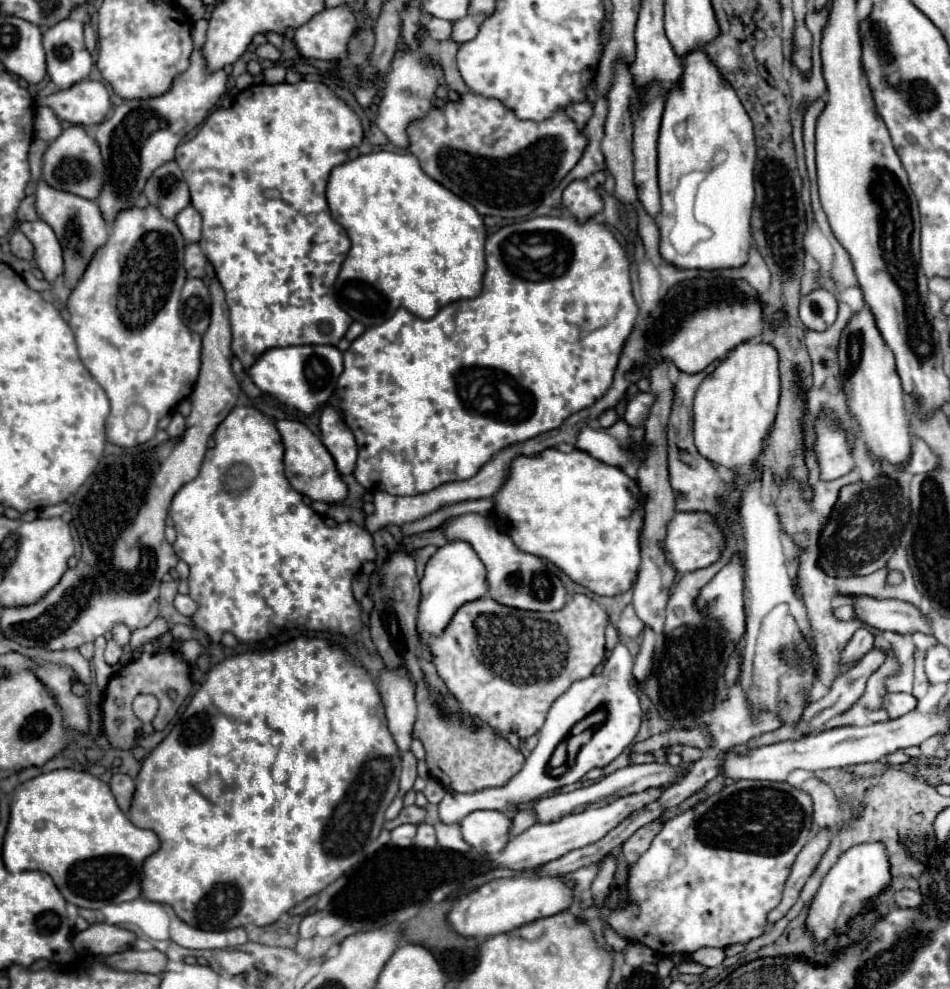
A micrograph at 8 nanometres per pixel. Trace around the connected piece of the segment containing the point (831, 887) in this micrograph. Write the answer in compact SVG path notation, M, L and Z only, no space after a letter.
M865 843L851 847L825 875L815 895L815 901L809 909L807 929L815 933L817 941L827 941L833 933L845 931L849 919L867 911L869 899L879 895L887 885L889 885L889 861L885 847L881 843Z

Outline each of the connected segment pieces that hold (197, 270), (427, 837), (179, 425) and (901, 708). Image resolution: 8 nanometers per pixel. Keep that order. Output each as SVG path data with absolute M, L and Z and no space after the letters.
M197 243L193 245L187 245L185 247L185 271L187 271L187 277L199 277L203 279L207 275L207 259L201 251L201 247Z
M421 823L421 825L417 825L415 845L417 845L417 847L421 847L421 849L433 849L433 847L437 845L433 825L429 825L429 823Z
M175 413L167 427L167 433L171 439L179 439L183 435L183 431L185 431L185 417L181 413Z
M887 693L883 707L889 713L889 719L897 719L909 711L913 711L917 705L917 699L909 693Z

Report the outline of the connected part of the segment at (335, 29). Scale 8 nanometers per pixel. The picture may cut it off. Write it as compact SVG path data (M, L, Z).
M347 5L325 9L295 29L293 45L305 59L335 61L345 53L345 41L353 37L357 19Z

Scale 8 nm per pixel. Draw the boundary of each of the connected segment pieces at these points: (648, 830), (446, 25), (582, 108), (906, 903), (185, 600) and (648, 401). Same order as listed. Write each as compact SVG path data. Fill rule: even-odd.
M655 819L655 821L651 821L651 823L643 825L641 829L637 829L637 831L623 843L623 855L625 855L625 859L627 859L629 865L635 865L637 859L649 849L653 837L661 831L661 827L663 827L663 821L661 821L661 819Z
M433 17L433 19L429 19L429 21L427 21L425 29L427 29L427 35L429 35L431 39L445 41L445 39L449 39L451 23L449 23L449 21L441 21L441 19L435 19L435 17Z
M583 101L583 103L573 103L573 105L569 105L569 107L565 109L565 113L567 113L567 117L569 117L571 121L575 121L577 129L583 129L583 127L587 125L589 117L593 115L593 109L591 109L591 105L589 105L587 101Z
M901 889L895 893L895 903L899 907L917 907L921 903L921 895L911 889Z
M181 593L175 595L173 605L175 605L175 609L177 609L181 615L187 615L187 617L191 617L191 615L197 611L197 603L195 603L189 595L181 595Z
M639 391L639 393L627 403L627 411L625 411L623 419L625 419L629 425L641 425L641 423L645 421L645 417L649 415L649 405L653 405L653 395Z

